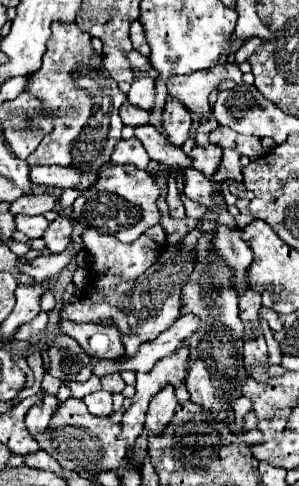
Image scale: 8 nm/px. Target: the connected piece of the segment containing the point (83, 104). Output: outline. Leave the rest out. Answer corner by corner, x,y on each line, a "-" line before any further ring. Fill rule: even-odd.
52,23
52,37
48,41
42,67
30,75
26,91
44,103
42,107
52,117
54,129
40,141
36,151
32,151
32,155
26,159
30,167
60,165
60,167
80,169
84,173
84,171
100,171
102,167
110,165
110,155
114,153
116,143
120,141
120,131
124,127
120,121
118,109
126,101
126,95
118,89
118,83
108,75
108,71
104,71
102,57
94,53
90,41
92,37
80,31
76,23
70,23
70,25

